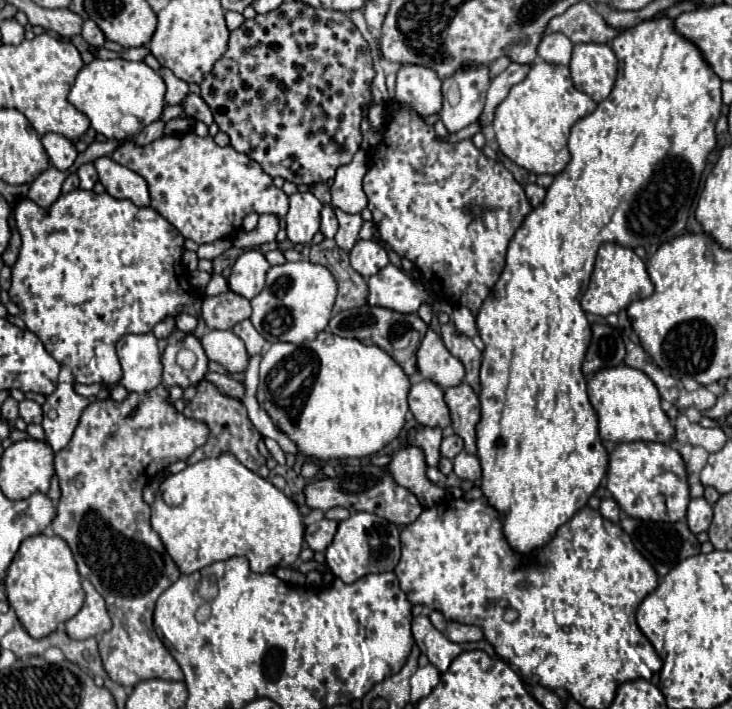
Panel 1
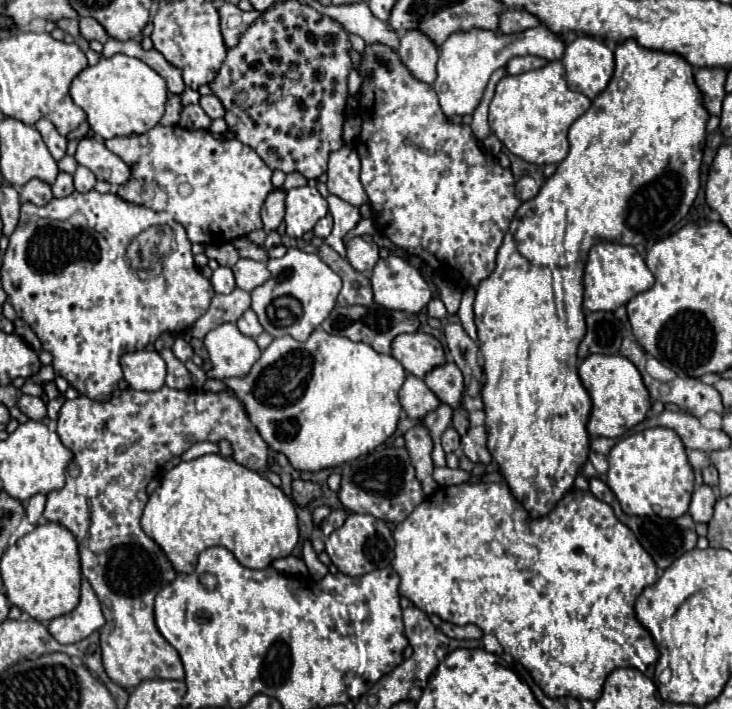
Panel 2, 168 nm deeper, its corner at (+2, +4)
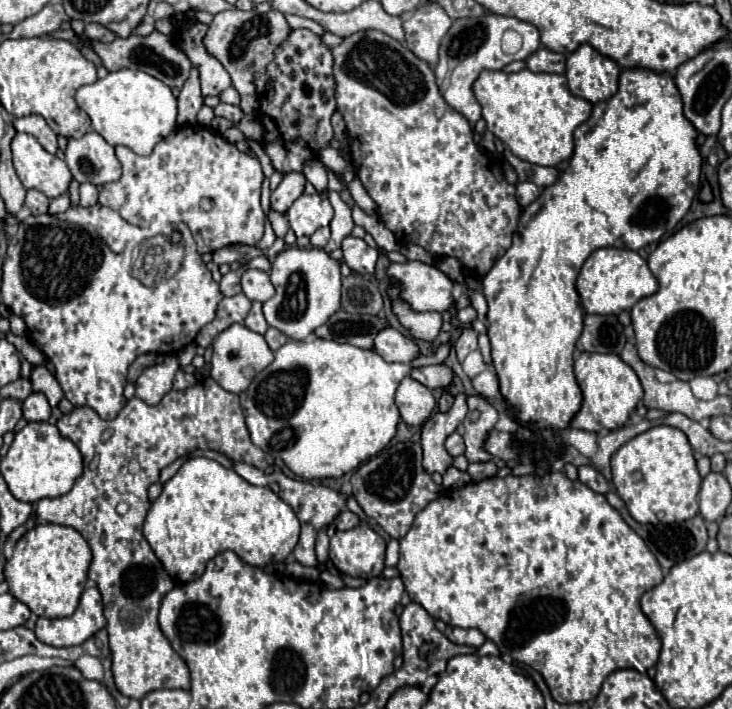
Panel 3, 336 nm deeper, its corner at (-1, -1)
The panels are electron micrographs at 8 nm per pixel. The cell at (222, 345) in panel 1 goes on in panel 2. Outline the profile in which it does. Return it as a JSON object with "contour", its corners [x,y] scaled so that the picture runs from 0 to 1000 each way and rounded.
{"contour":[[[305,456],[280,472],[280,489],[291,512],[283,526],[286,535],[335,532],[348,509],[357,504],[346,475],[327,470],[321,456]]]}

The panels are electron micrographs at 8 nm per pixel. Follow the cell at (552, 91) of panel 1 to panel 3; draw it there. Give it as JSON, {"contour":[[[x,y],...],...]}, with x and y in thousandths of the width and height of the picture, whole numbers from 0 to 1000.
{"contour":[[[710,99],[702,104],[658,102],[648,116],[648,133],[658,150],[664,181],[719,228],[760,234],[781,220],[781,186],[809,158],[809,147],[779,133],[770,104],[730,104]]]}

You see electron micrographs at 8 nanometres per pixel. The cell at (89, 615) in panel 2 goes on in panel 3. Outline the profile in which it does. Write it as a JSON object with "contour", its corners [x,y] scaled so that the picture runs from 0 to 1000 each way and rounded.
{"contour":[[[117,829],[104,863],[85,874],[52,872],[49,897],[60,908],[96,914],[117,906],[134,889],[145,883],[145,872],[139,866],[139,843],[134,829]]]}

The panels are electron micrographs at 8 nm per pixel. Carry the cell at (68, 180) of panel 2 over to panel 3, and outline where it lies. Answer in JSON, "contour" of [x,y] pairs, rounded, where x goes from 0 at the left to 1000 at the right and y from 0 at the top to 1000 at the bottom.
{"contour":[[[85,274],[85,276],[79,276],[79,279],[74,279],[71,285],[68,285],[68,302],[79,302],[79,299],[87,299],[87,296],[93,296],[96,293],[96,276],[93,274]]]}

